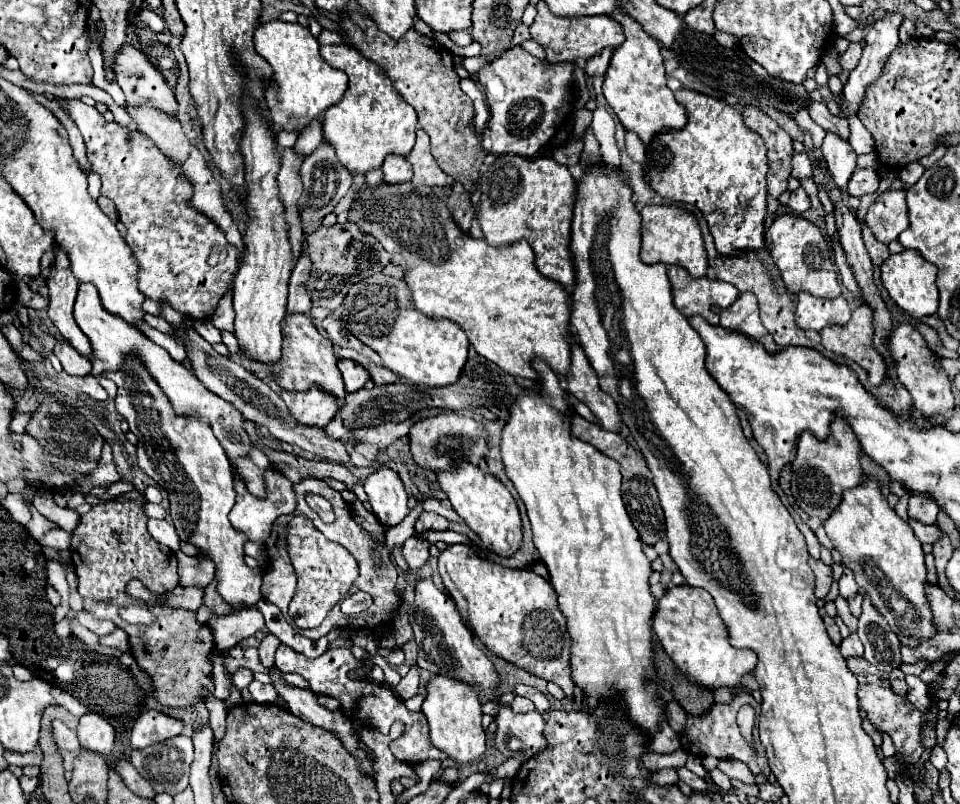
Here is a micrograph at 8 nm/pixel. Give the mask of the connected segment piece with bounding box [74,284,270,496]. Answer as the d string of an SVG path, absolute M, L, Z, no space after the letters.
M80 284L76 304L74 304L74 318L80 326L80 330L88 336L88 340L92 344L96 360L92 360L92 372L90 374L94 378L104 370L120 368L120 364L124 364L124 360L128 360L128 356L136 356L136 360L140 360L144 364L144 368L148 368L148 374L154 376L154 380L160 384L160 388L164 390L164 394L172 402L172 408L176 410L176 414L204 416L210 420L214 436L218 438L218 442L226 450L226 456L228 456L230 464L236 468L236 474L242 476L248 492L252 492L254 496L266 496L264 472L270 468L270 462L260 448L252 446L250 436L244 430L246 420L234 404L228 404L224 398L210 392L204 384L200 384L200 380L186 366L172 360L172 356L164 348L154 344L138 328L132 328L132 324L112 316L110 312L104 312L104 306L100 304L100 296L98 296L96 288L92 288L92 284Z

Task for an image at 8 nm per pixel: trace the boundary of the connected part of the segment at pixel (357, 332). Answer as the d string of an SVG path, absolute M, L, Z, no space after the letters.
M382 272L352 284L342 302L340 320L344 320L344 326L358 340L380 354L388 370L400 374L410 384L454 384L468 358L468 338L464 330L452 320L432 320L430 316L418 312L404 280Z

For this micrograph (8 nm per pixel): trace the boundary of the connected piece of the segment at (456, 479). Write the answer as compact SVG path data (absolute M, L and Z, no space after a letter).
M464 462L456 472L438 472L438 484L446 492L458 516L480 536L482 544L500 556L512 556L522 542L522 522L514 496L490 472L480 470L472 462Z

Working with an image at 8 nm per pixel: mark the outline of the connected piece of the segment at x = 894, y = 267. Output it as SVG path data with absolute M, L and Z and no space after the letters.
M904 250L900 254L892 254L888 260L880 264L882 270L882 284L886 286L892 300L910 316L924 318L932 316L938 310L938 288L936 288L936 268L926 262L920 252Z

